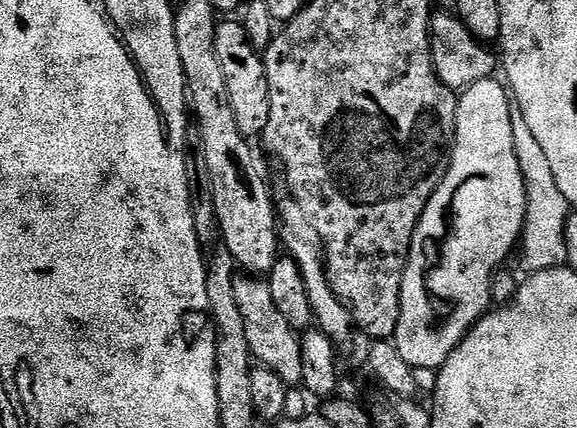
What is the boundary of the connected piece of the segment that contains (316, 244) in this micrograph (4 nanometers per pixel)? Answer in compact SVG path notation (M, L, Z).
M289 201L286 202L286 207L283 206L279 211L279 219L283 224L283 247L287 250L288 258L294 259L295 262L299 265L299 269L303 273L303 281L307 281L307 297L311 301L311 309L313 310L313 319L315 320L316 326L321 330L323 334L326 335L329 339L332 339L334 344L342 345L349 338L352 337L353 331L355 335L355 324L351 313L349 312L342 303L337 299L336 293L332 289L332 285L329 281L329 276L325 273L325 258L324 251L321 248L321 238L319 233L315 233L315 229L309 224L309 218L306 215L302 214L298 210L295 203Z

